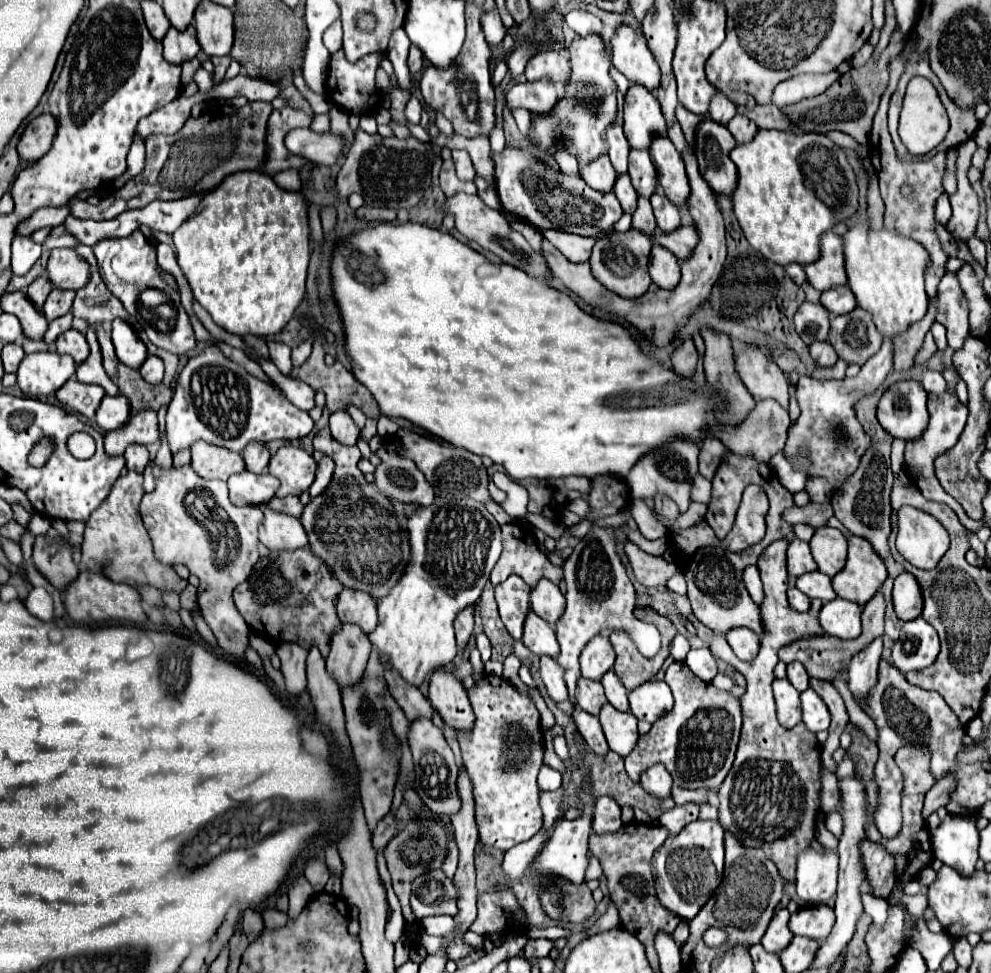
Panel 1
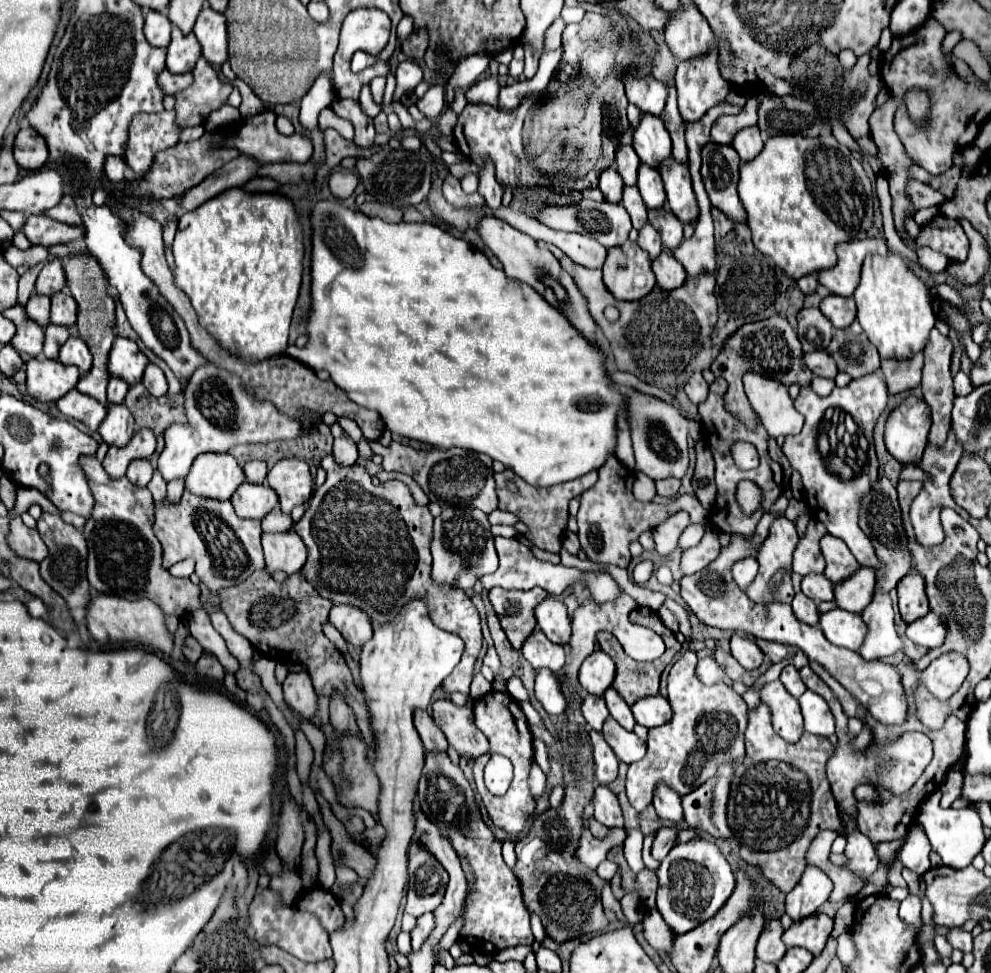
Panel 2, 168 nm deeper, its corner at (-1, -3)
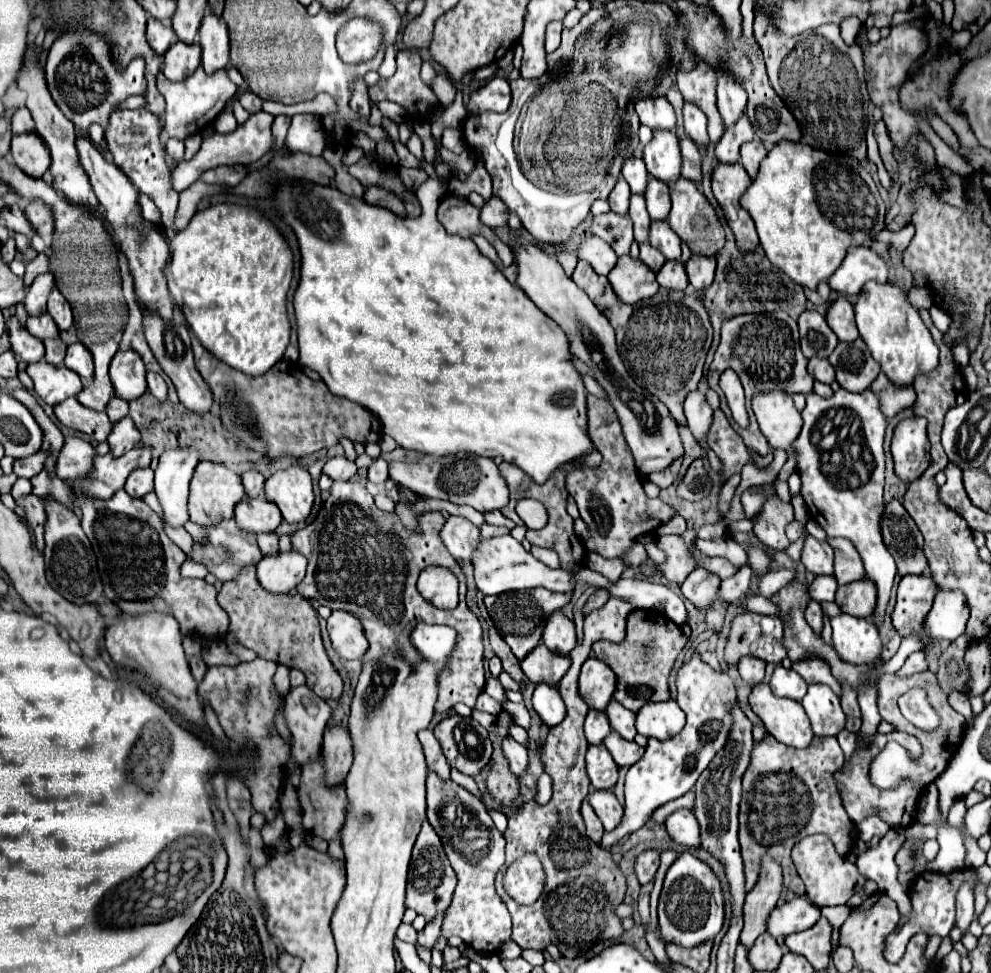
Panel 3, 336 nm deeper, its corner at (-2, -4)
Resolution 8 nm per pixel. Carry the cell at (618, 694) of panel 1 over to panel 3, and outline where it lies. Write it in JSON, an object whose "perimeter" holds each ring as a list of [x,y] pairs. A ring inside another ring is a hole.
{"perimeter":[[[612,699],[610,705],[606,707],[606,715],[608,715],[614,731],[618,731],[628,741],[634,739],[636,727],[634,727],[634,713],[632,711],[628,711],[624,705],[620,705],[620,703],[616,703],[616,699]]]}

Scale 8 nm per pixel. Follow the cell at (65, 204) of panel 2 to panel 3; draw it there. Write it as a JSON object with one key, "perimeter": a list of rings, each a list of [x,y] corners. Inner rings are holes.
{"perimeter":[[[34,199],[28,203],[26,207],[26,217],[28,221],[34,225],[36,233],[40,237],[50,237],[54,233],[54,215],[52,215],[52,207],[48,207],[46,203],[42,203],[40,199]]]}

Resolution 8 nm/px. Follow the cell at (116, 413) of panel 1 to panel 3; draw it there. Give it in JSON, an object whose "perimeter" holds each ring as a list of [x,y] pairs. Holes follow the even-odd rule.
{"perimeter":[[[130,417],[120,419],[120,423],[114,423],[114,427],[108,435],[108,443],[110,443],[110,453],[114,457],[120,457],[126,451],[134,449],[136,445],[140,445],[140,433]]]}

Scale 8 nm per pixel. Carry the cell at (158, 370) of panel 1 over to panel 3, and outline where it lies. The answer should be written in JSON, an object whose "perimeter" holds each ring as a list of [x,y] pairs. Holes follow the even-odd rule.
{"perimeter":[[[148,371],[146,379],[148,379],[148,391],[158,401],[166,401],[166,397],[168,397],[168,385],[166,385],[166,381],[158,373],[154,373],[154,371]]]}

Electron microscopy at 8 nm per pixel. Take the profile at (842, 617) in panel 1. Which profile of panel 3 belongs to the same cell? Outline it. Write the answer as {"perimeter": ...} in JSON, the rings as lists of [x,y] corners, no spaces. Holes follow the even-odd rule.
{"perimeter":[[[840,613],[830,619],[832,623],[832,645],[838,655],[854,665],[870,663],[880,657],[882,643],[878,629],[872,621]]]}

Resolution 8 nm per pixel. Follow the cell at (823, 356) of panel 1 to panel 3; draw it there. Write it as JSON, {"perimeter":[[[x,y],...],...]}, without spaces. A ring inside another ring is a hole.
{"perimeter":[[[812,357],[808,361],[808,373],[820,381],[820,383],[834,383],[834,367],[828,363],[828,359],[820,359],[820,357]]]}

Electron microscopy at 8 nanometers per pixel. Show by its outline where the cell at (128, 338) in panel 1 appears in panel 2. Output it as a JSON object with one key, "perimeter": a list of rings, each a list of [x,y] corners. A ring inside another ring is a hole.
{"perimeter":[[[115,338],[115,346],[111,350],[109,358],[109,372],[115,374],[117,378],[125,380],[129,386],[141,382],[143,370],[149,364],[147,356],[141,354],[137,344],[129,338]]]}

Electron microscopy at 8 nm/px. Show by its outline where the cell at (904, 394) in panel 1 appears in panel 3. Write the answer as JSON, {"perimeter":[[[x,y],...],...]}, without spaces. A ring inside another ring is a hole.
{"perimeter":[[[910,417],[900,421],[894,429],[890,451],[892,451],[896,475],[904,483],[918,479],[924,473],[924,469],[928,469],[930,463],[924,419]]]}

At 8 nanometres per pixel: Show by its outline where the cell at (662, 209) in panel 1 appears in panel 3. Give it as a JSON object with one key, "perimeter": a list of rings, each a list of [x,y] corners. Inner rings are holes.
{"perimeter":[[[652,221],[650,223],[650,245],[662,251],[666,259],[678,261],[680,259],[680,237],[672,231],[668,221]]]}

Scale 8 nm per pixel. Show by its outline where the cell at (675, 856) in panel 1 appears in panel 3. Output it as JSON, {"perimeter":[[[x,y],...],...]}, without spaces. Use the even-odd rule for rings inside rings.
{"perimeter":[[[690,851],[680,853],[666,871],[658,899],[658,921],[662,939],[680,947],[696,947],[716,937],[724,925],[724,895],[720,879],[708,863],[694,857]]]}

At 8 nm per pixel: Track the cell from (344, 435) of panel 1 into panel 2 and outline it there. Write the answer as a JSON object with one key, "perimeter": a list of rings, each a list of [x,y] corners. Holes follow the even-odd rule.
{"perimeter":[[[349,436],[347,438],[335,438],[333,460],[341,466],[353,466],[357,462],[357,444]]]}

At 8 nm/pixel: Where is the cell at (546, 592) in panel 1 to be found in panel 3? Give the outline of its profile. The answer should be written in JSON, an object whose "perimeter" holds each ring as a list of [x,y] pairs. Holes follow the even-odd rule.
{"perimeter":[[[554,611],[546,619],[546,627],[542,633],[542,643],[560,655],[568,655],[576,647],[574,623],[562,611]]]}

